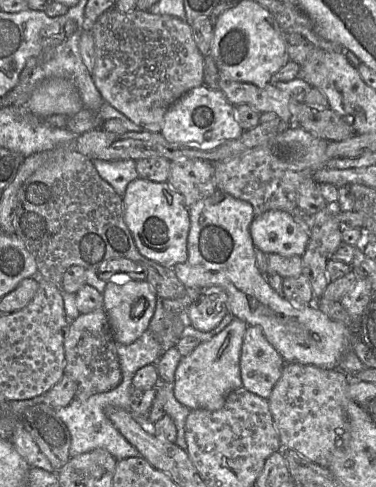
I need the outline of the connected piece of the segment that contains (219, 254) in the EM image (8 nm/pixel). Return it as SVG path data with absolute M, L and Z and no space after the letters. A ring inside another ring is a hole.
M217 190L189 208L190 230L188 259L172 269L187 290L205 290L213 286L225 289L228 310L248 326L259 327L286 363L338 369L344 354L352 350L355 331L323 313L316 303L296 306L279 295L258 269L250 225L255 218L253 206Z

